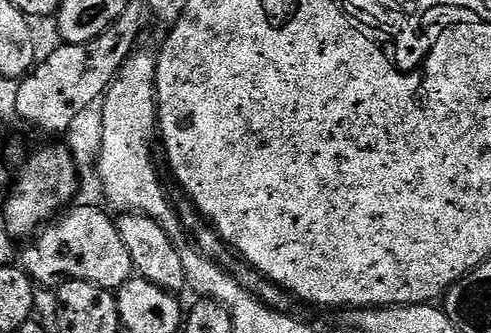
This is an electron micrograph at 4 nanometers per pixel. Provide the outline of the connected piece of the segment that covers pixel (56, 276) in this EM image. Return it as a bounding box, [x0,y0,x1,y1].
[19,204,135,292]

